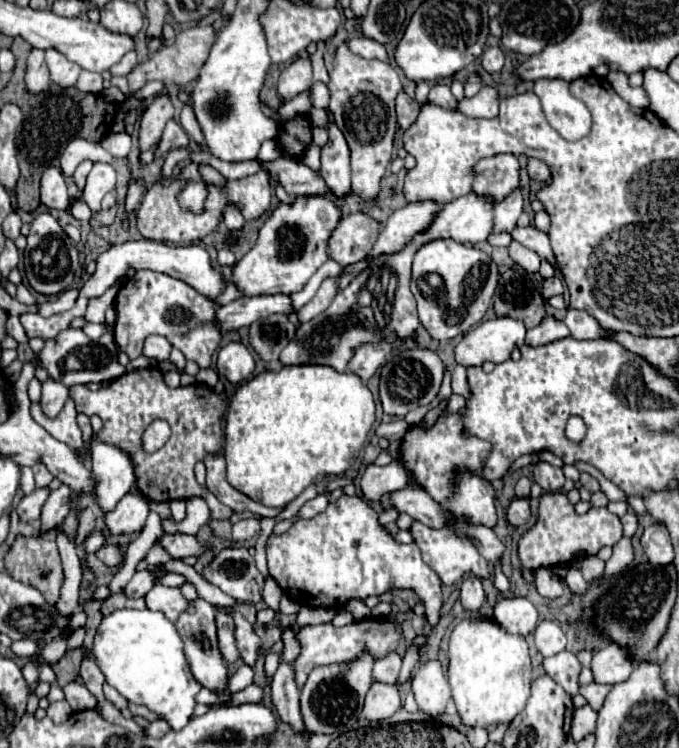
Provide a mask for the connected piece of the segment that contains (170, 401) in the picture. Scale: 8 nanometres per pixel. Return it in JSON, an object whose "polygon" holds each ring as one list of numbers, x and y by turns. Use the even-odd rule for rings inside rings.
{"polygon":[[143,368,143,370,133,370,133,372,125,372,123,376,115,378,109,386,105,388,99,388,99,390,89,390,87,384,79,384,79,386,71,386,69,388,69,398,75,402,75,408,77,412,85,414,85,416,99,416,103,420,103,430,99,434,99,440,107,442,107,444,113,444,121,450,125,450,131,460,133,460,133,466,135,466,135,476,137,476,137,486,141,490,143,496,147,496,149,500,155,500,155,502,169,502,169,500,185,500,185,498,191,498,191,496,203,496,209,504,209,510,211,510,211,518,217,518,217,520,227,520,233,510,225,504,221,504,209,490,201,488,195,480,195,474,193,474,193,466,197,460,203,460,209,452,217,452,223,444,223,430,221,430,221,416,225,412,225,406,227,406,227,400,225,396,219,396,215,394,213,390,209,390,207,386,179,386,179,388,169,388,163,380,163,372,159,368],[157,418,163,418,169,422,171,426,171,438,167,440,167,444,163,448,159,448,157,452,149,454,143,450,143,432,145,428,157,420]]}

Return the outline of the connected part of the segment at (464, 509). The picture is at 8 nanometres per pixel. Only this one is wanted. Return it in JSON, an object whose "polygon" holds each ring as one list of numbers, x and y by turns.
{"polygon":[[445,412,429,430,423,430,419,424,411,426,401,444,401,460,405,460,407,470,417,478,423,490,427,490,447,510,457,516,467,516,475,524,493,528,497,522,495,490,481,478,483,462,491,454,491,442,461,436,459,418,459,414,447,416]]}

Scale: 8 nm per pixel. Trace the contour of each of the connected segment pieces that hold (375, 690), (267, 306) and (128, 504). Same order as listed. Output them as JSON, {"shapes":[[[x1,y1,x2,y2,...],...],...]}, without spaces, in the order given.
{"shapes":[[[373,682,371,690,367,692,363,714,367,720,377,722,385,720,395,714,395,710,401,706,397,684,385,684,385,682]],[[287,294,275,296,243,296,235,302,229,302,217,312,217,322,221,330,239,330,241,326,251,326,259,318,267,318,271,314,289,316,297,312,291,298]],[[125,494,119,500,119,506,115,506,115,510,107,512,107,516,105,516,107,530,117,536,137,534,137,532,141,532,141,528,145,524,147,512,149,512,149,506,143,498]]]}

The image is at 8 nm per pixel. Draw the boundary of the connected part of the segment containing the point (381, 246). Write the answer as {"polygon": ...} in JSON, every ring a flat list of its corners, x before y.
{"polygon":[[427,200,407,204,405,208,393,212,385,222,385,228,379,240,375,242,373,250,363,260,355,262,355,266,345,266,343,274,337,280,337,290,341,292,347,286,347,282,351,282,355,274,361,274,379,254,397,254,399,250,403,250,403,246,407,246,407,242,411,242,411,238,415,238,415,234,423,234,423,230,429,230,439,210,443,210,441,202]]}

